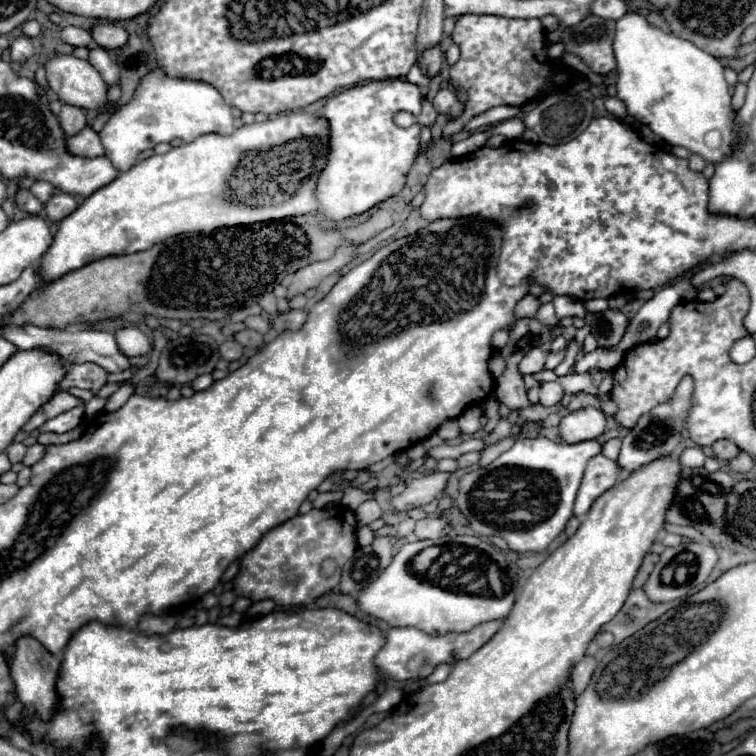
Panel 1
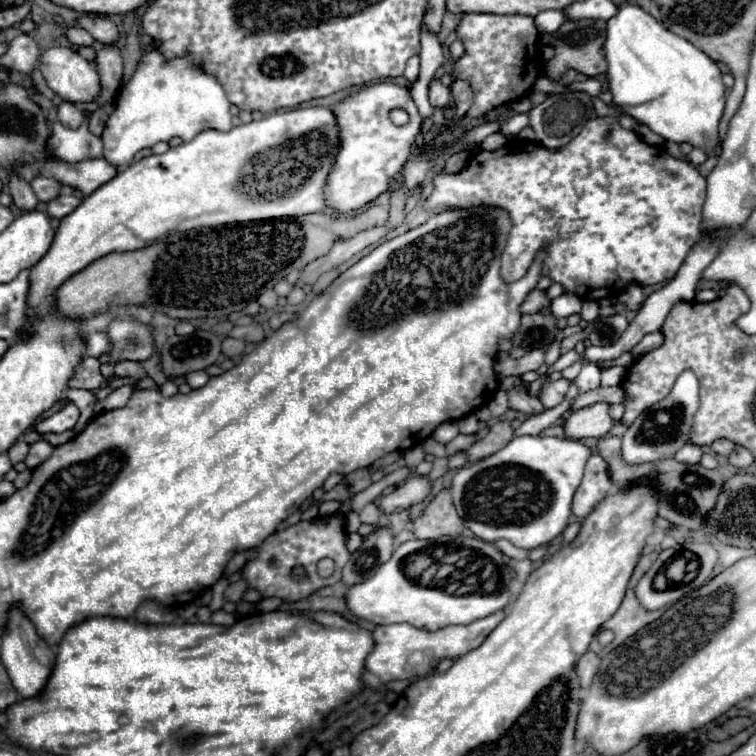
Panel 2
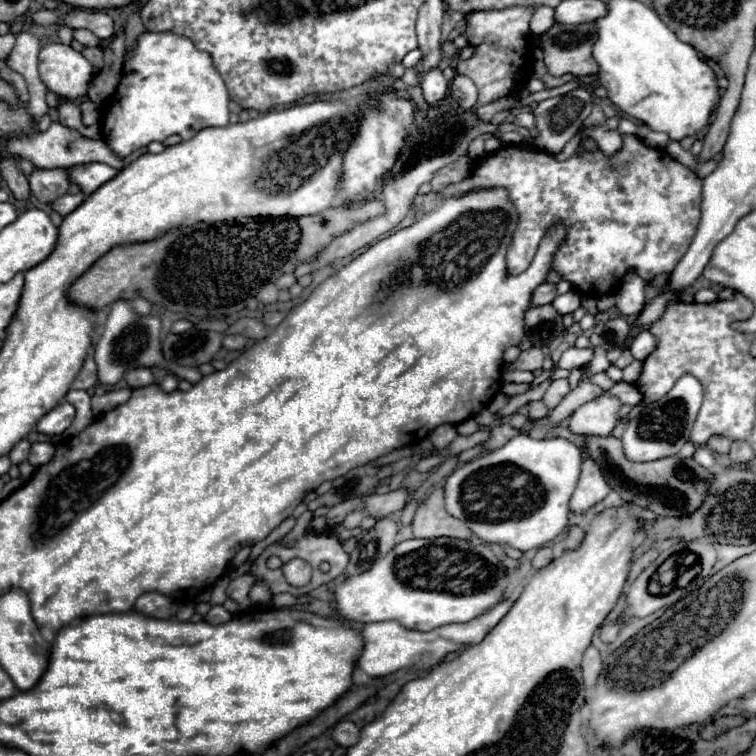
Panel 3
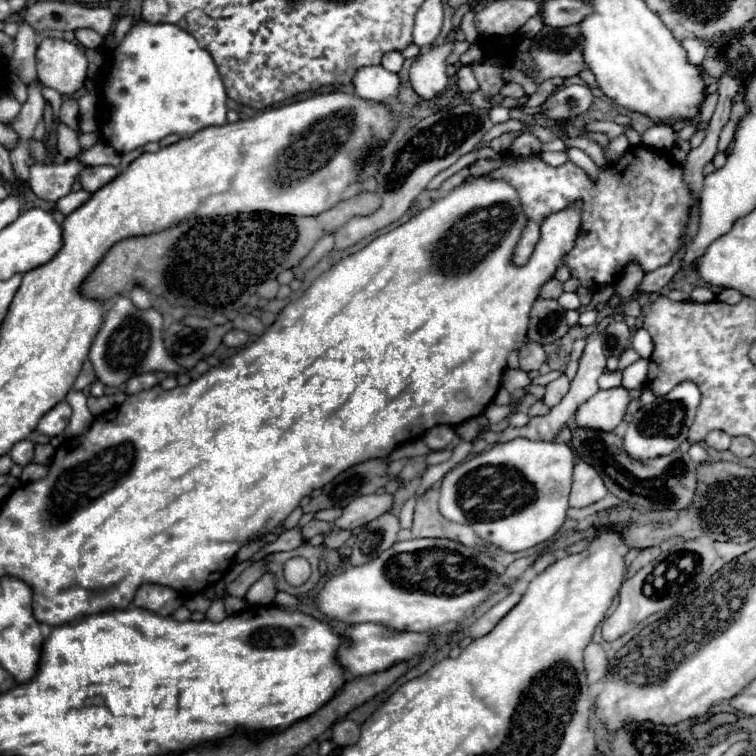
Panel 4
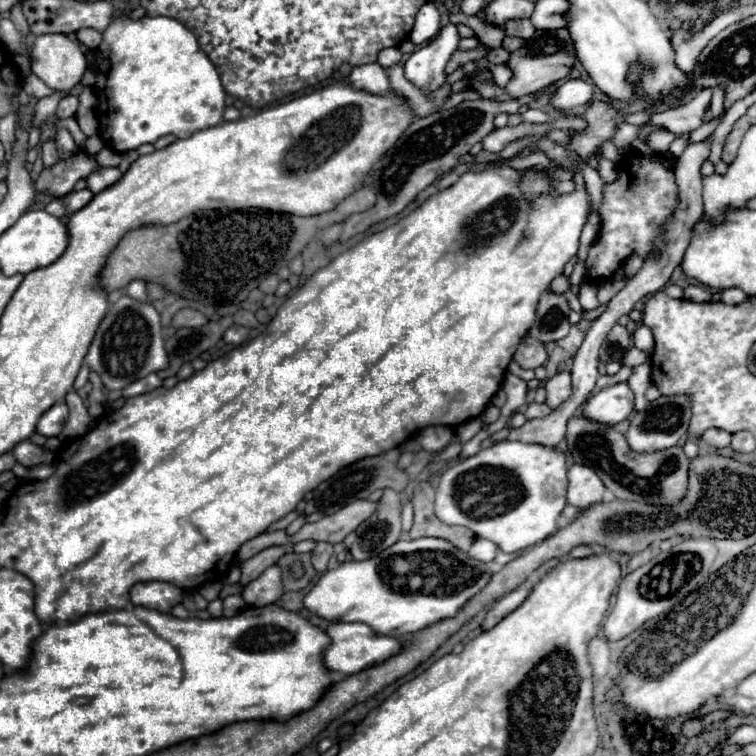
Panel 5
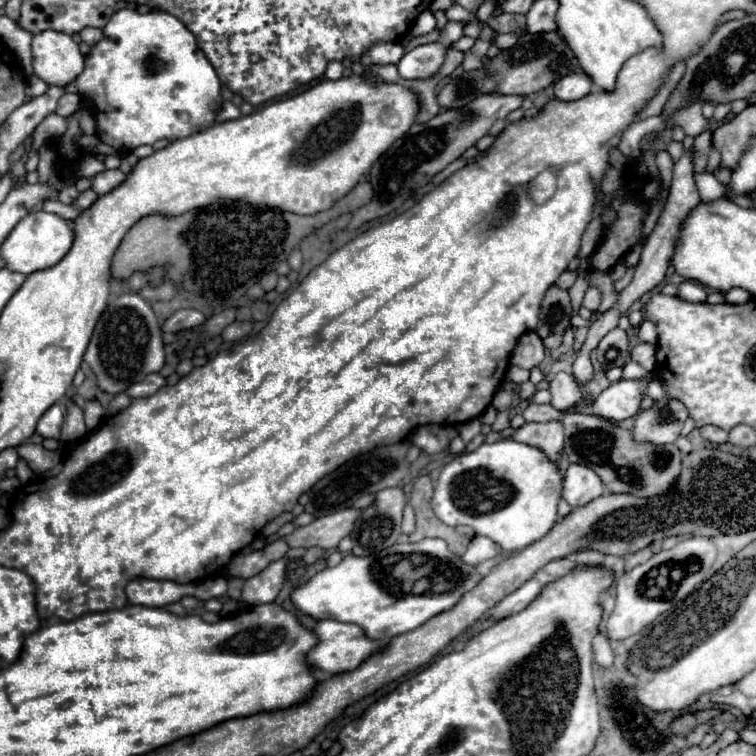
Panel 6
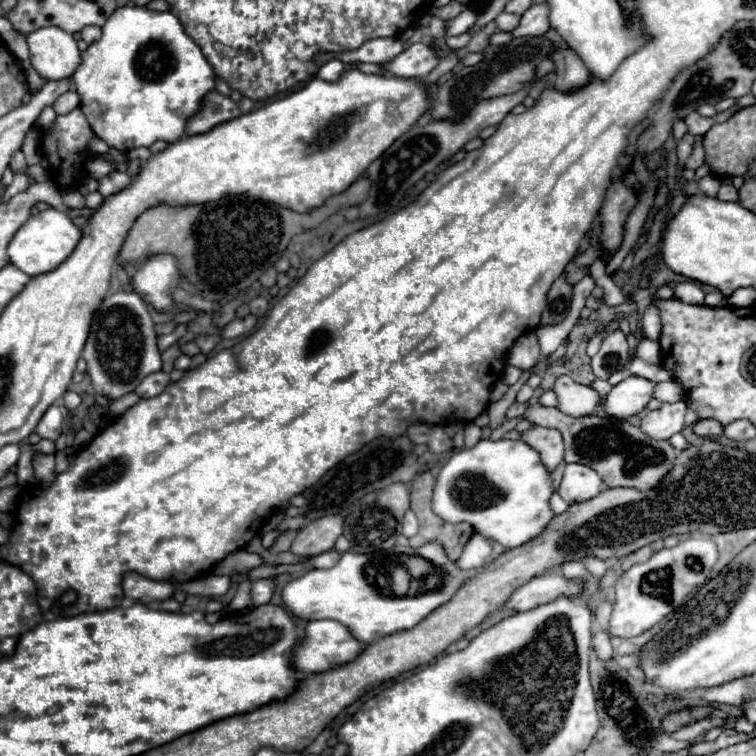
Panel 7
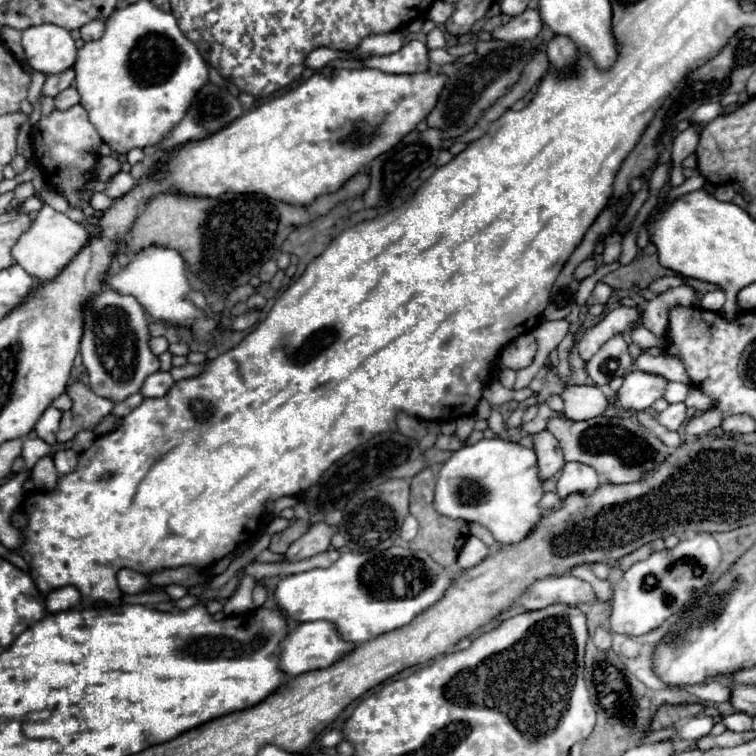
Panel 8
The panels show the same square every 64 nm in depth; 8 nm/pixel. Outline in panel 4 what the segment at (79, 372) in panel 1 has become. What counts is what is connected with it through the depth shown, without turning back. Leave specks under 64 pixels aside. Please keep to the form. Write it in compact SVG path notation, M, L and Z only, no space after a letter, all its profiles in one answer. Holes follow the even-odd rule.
M86 360L84 366L82 366L82 372L78 374L78 378L76 378L76 382L74 382L74 390L84 390L84 388L88 388L94 380L96 380L96 374L94 374L92 362Z

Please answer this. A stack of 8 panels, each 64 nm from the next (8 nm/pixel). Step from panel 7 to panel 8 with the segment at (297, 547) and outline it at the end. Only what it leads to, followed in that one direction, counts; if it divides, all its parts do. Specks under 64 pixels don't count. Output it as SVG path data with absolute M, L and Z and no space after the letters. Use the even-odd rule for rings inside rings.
M316 522L308 528L308 532L304 536L300 536L300 540L292 542L292 546L288 548L288 552L284 554L288 562L296 562L296 560L304 560L310 556L316 556L320 552L326 552L332 544L332 536L338 532L336 526L330 526L326 522Z

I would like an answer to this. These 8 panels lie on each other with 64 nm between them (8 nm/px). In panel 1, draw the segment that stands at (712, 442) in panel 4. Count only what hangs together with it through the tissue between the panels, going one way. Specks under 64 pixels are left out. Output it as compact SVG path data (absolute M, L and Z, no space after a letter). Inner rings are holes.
M716 440L712 444L712 450L714 450L714 456L722 458L722 460L732 460L732 458L736 458L740 454L738 446L732 444L730 440Z

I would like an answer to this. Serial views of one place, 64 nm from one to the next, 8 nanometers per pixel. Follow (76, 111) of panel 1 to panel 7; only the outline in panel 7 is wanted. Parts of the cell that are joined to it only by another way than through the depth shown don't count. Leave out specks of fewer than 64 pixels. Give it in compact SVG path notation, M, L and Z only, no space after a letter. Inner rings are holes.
M66 92L56 100L56 104L52 108L56 110L56 114L68 114L78 106L80 106L80 96L76 92Z

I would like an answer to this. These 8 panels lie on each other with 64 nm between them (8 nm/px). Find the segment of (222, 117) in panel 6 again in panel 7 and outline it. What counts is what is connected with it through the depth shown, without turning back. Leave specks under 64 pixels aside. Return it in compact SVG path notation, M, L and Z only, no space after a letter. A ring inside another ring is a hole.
M210 92L206 98L204 98L204 108L200 114L196 114L190 122L188 122L188 134L202 134L202 132L208 132L210 128L214 128L216 124L222 124L222 122L228 122L232 118L238 118L240 116L240 108L238 104L228 98L228 96L222 96L220 92Z

